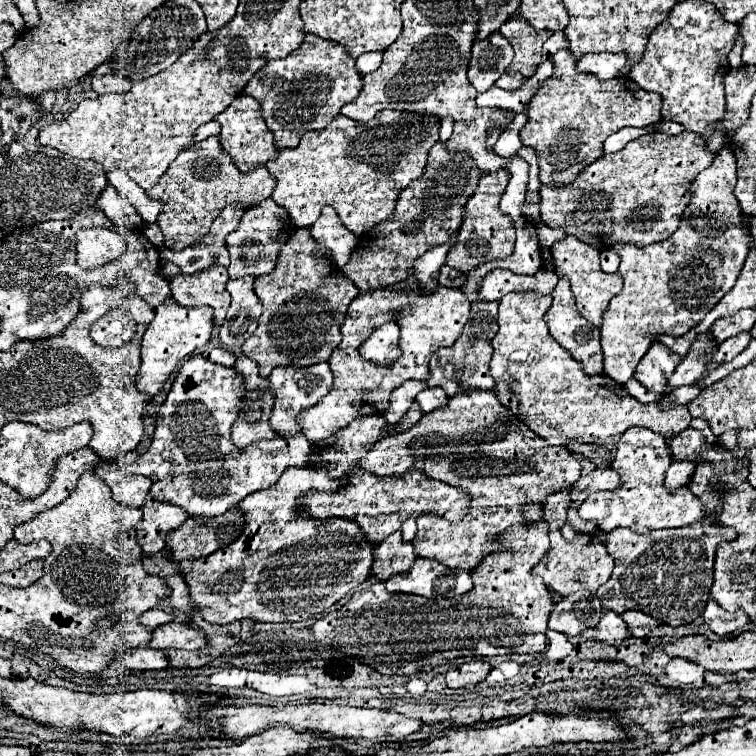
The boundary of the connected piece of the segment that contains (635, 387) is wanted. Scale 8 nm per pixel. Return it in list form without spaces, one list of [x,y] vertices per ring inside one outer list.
[[[631,378],[624,386],[626,386],[626,389],[631,396],[643,404],[656,402],[656,400],[660,398],[660,394],[654,394],[654,392],[648,392],[648,390],[645,390],[635,378]]]

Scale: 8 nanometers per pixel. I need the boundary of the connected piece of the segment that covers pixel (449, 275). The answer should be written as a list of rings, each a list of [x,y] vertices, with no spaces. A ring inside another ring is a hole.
[[[442,266],[442,272],[440,272],[440,276],[438,276],[440,280],[440,284],[442,286],[452,286],[452,288],[460,288],[462,286],[462,276],[460,274],[456,274],[456,270],[454,268],[450,268],[450,266]]]

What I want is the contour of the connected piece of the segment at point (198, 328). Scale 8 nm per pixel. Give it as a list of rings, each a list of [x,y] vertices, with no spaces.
[[[168,298],[164,304],[160,304],[156,310],[154,320],[148,324],[142,342],[140,342],[140,350],[142,350],[142,366],[140,372],[136,376],[136,388],[140,392],[144,392],[146,396],[156,396],[168,376],[172,374],[172,370],[196,348],[204,346],[210,342],[212,336],[212,328],[214,328],[214,320],[212,314],[214,310],[210,306],[196,306],[196,308],[186,308],[176,304],[172,298]]]

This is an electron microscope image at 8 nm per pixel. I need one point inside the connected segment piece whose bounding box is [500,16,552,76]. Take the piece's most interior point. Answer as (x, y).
(527, 43)

